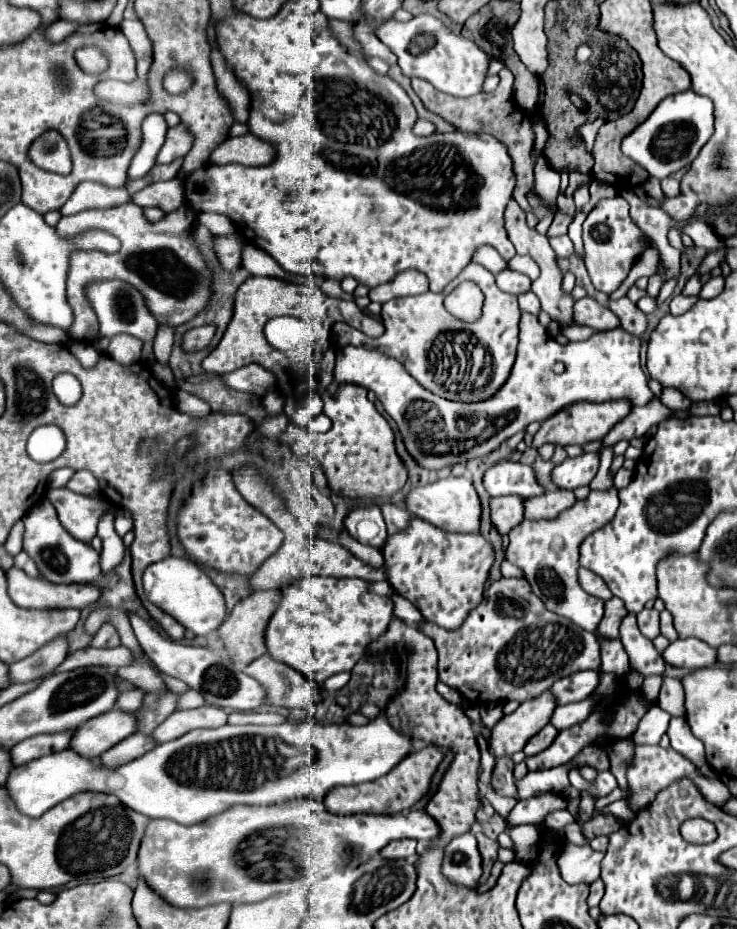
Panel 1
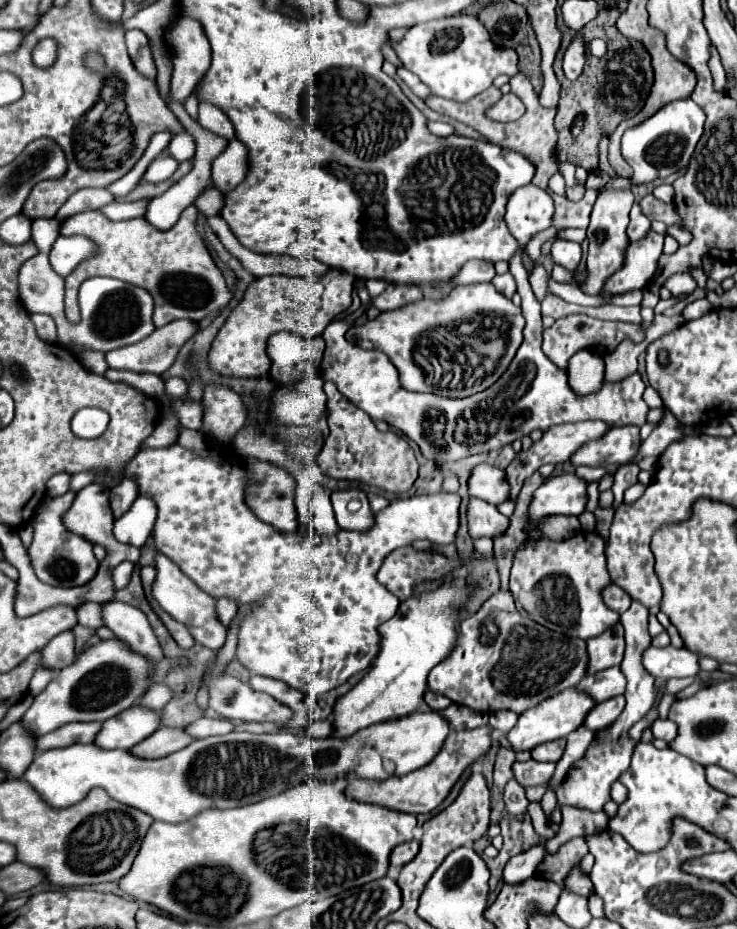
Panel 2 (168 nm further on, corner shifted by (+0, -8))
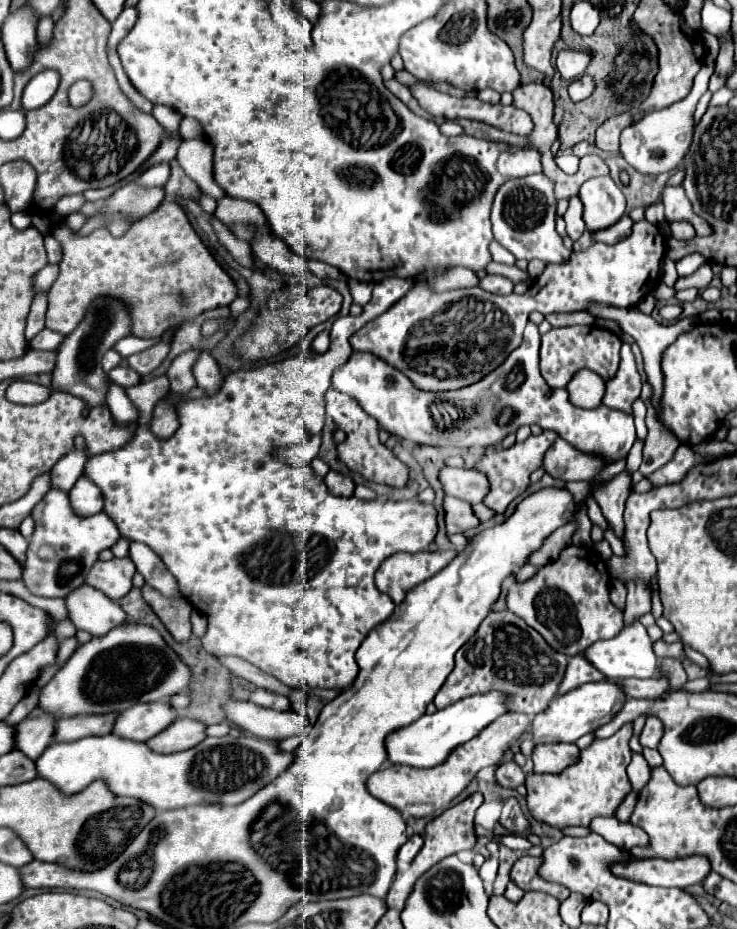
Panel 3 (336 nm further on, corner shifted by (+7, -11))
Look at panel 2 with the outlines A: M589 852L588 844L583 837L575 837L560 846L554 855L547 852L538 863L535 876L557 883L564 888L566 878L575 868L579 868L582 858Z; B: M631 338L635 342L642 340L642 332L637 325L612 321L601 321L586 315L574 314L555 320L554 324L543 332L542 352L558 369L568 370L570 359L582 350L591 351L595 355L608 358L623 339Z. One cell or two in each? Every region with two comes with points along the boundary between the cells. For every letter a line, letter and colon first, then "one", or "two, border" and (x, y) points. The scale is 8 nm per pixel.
A: one
B: one

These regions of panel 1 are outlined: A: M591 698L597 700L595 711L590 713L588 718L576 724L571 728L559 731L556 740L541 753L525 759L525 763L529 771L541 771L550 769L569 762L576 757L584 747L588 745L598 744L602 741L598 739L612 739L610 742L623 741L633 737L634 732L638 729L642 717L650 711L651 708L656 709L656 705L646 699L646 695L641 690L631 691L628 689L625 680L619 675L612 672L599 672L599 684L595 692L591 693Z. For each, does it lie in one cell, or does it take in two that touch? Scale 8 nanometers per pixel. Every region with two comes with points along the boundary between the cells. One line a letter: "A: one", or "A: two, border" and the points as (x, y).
A: one

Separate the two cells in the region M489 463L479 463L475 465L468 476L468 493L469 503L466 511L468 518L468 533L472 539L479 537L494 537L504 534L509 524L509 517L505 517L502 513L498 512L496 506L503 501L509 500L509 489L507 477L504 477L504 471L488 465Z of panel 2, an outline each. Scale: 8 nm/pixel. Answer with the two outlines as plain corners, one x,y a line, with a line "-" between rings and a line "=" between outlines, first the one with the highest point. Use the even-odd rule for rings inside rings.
479,463
469,472
468,493
471,497
479,497
491,505
498,506
499,503
509,500
510,485
502,469
488,464
=
469,496
466,517
468,518
468,533
473,540
504,534
509,524
509,517
505,517
497,511
496,506
479,497

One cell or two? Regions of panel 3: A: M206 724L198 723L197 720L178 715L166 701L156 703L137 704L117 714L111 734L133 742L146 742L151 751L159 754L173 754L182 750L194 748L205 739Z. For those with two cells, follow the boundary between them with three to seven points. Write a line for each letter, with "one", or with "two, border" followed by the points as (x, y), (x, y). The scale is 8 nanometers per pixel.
A: two, border (179, 716), (162, 729), (146, 742)

